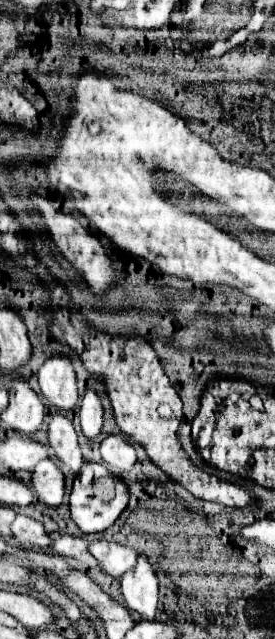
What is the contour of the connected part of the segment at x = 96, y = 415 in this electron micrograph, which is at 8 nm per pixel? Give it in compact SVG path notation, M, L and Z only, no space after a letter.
M87 390L81 402L81 430L89 440L95 440L101 434L103 424L103 406L95 390Z

